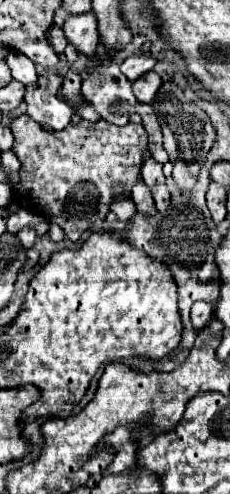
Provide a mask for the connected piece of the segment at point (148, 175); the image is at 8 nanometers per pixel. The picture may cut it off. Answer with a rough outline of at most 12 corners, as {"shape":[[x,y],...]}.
{"shape":[[144,159],[142,178],[148,187],[165,181],[163,164]]}

